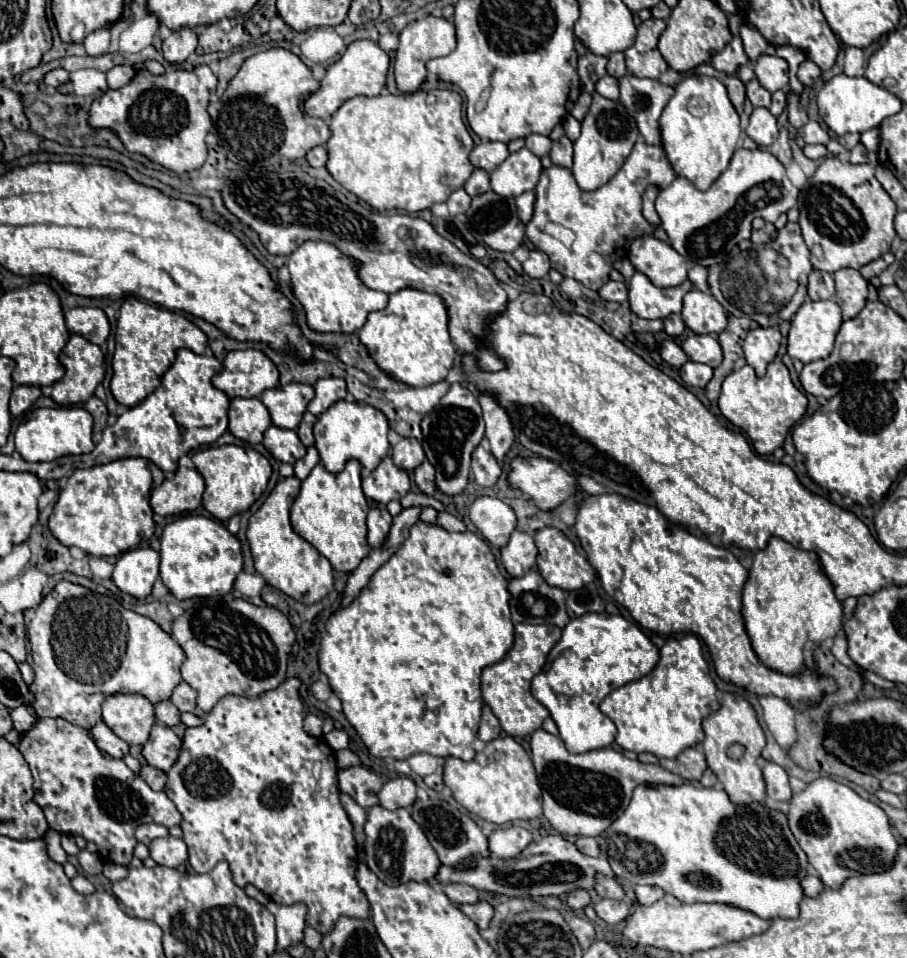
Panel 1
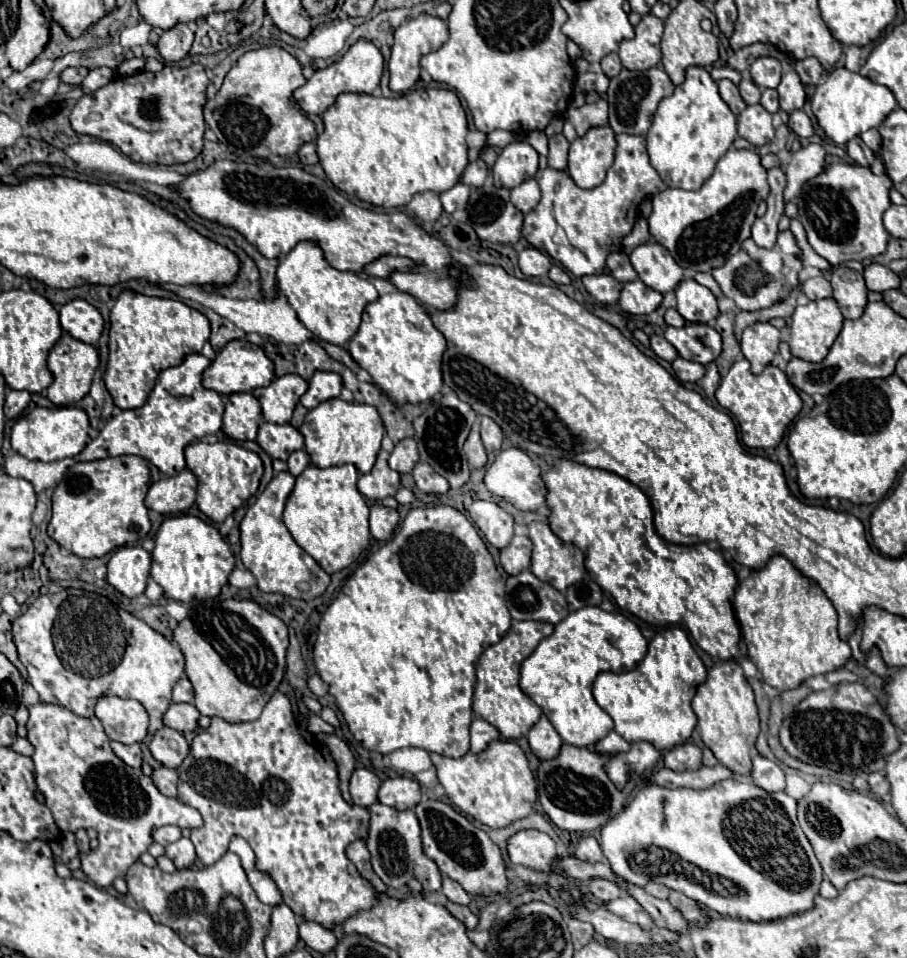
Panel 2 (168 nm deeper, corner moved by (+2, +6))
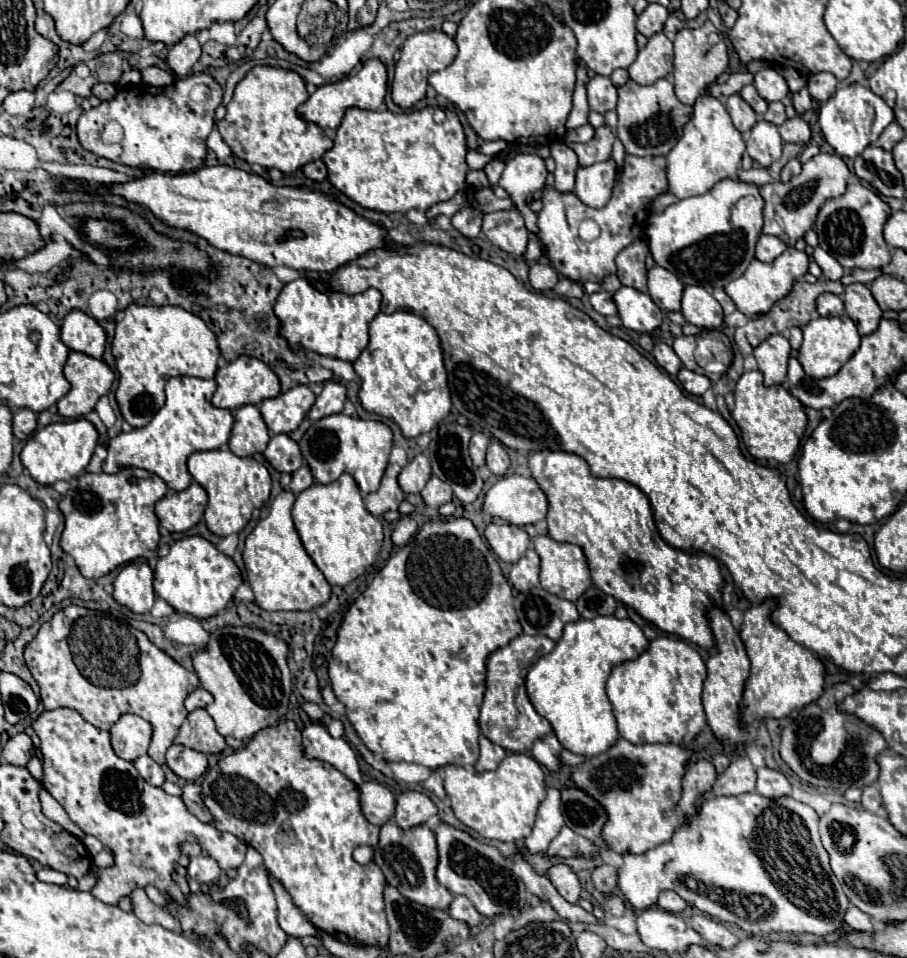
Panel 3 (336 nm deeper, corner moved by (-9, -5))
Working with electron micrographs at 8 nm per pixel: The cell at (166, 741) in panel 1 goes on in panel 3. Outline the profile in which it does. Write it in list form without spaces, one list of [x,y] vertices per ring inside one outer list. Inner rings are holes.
[[[172,745],[166,753],[166,765],[182,779],[196,781],[208,769],[208,757],[184,745]]]

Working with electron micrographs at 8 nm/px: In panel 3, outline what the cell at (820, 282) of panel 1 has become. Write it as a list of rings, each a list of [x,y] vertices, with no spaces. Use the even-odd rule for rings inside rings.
[[[822,293],[818,297],[818,313],[820,317],[836,317],[836,315],[844,315],[844,303],[838,295],[832,293]]]

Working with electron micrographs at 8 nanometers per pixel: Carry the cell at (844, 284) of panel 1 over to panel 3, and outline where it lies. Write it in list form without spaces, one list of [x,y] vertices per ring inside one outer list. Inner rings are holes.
[[[854,283],[854,285],[846,287],[844,295],[846,295],[844,297],[846,313],[856,323],[858,333],[860,335],[874,333],[882,319],[882,309],[878,307],[876,299],[872,297],[870,287],[862,285],[862,283]]]

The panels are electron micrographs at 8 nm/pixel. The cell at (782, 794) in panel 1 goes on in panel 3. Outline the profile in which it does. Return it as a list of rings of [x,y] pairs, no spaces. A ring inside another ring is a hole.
[[[758,769],[758,783],[756,783],[756,791],[768,799],[780,799],[784,795],[790,795],[792,793],[792,787],[788,783],[788,779],[774,771],[774,769]]]

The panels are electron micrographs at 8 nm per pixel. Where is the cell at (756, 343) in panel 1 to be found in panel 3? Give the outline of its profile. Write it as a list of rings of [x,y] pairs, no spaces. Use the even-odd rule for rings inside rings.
[[[770,335],[756,349],[754,357],[758,361],[758,369],[764,375],[764,385],[780,385],[786,379],[788,359],[790,359],[790,343],[782,335]]]

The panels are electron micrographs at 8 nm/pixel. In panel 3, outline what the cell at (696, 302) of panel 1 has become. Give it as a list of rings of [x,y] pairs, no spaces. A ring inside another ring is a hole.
[[[686,285],[682,295],[682,315],[700,329],[718,329],[724,321],[720,303],[700,285]]]

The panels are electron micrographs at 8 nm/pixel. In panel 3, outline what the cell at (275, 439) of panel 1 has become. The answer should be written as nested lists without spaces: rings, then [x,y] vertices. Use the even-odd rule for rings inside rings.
[[[284,433],[270,437],[268,447],[264,449],[264,457],[280,473],[294,473],[304,463],[298,443]]]

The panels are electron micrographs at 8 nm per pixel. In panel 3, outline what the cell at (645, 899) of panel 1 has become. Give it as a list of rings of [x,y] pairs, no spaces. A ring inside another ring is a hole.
[[[664,891],[660,897],[658,897],[658,907],[662,907],[664,911],[670,911],[670,913],[680,913],[684,911],[688,903],[674,891]]]

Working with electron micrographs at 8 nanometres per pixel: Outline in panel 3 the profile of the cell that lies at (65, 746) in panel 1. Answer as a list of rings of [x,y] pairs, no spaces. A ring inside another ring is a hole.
[[[74,709],[44,711],[32,729],[40,737],[44,755],[44,787],[66,809],[86,835],[94,835],[114,851],[114,865],[108,869],[94,867],[100,881],[90,891],[102,903],[116,905],[120,897],[130,895],[134,887],[154,885],[182,907],[186,897],[172,879],[182,855],[184,841],[208,843],[208,855],[218,861],[222,871],[238,869],[244,861],[246,843],[232,833],[220,833],[214,825],[196,819],[180,797],[148,785],[130,761],[116,757],[110,745],[110,733],[84,721]]]

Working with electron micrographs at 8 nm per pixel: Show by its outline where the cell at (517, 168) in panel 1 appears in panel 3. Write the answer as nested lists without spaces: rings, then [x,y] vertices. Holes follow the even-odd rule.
[[[514,155],[498,181],[498,187],[506,189],[510,193],[510,199],[516,203],[518,211],[522,211],[522,217],[526,221],[526,227],[530,233],[537,236],[542,248],[542,253],[547,257],[546,249],[539,237],[539,229],[536,227],[536,213],[526,207],[526,197],[536,195],[546,181],[546,165],[544,159],[538,155]]]

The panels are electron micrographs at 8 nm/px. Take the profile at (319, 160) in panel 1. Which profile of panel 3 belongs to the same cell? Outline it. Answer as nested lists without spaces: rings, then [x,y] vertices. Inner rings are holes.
[[[312,161],[312,163],[308,163],[306,167],[304,167],[304,175],[308,177],[308,179],[312,179],[312,181],[324,181],[326,179],[326,165],[324,165],[324,161]]]

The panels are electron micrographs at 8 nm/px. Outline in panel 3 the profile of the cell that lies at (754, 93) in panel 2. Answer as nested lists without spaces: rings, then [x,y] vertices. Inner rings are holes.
[[[746,85],[746,87],[742,87],[742,91],[740,91],[740,97],[758,113],[758,115],[762,115],[766,109],[768,109],[768,103],[758,95],[758,91],[756,91],[756,87],[754,85]]]

